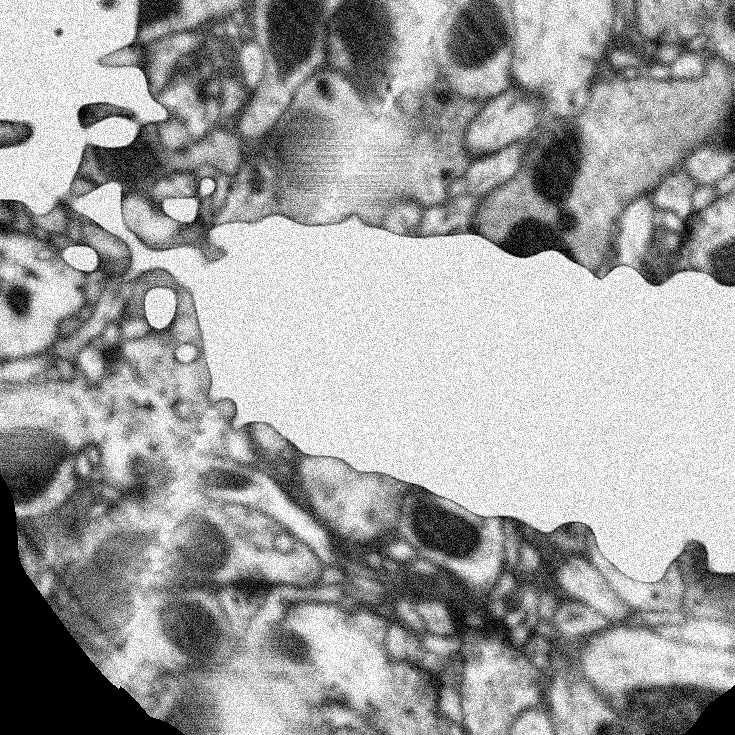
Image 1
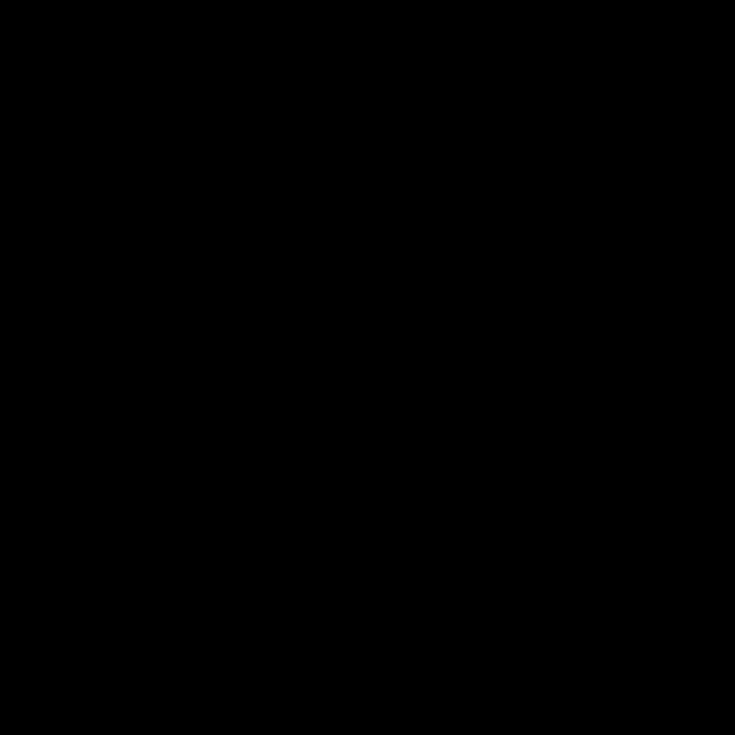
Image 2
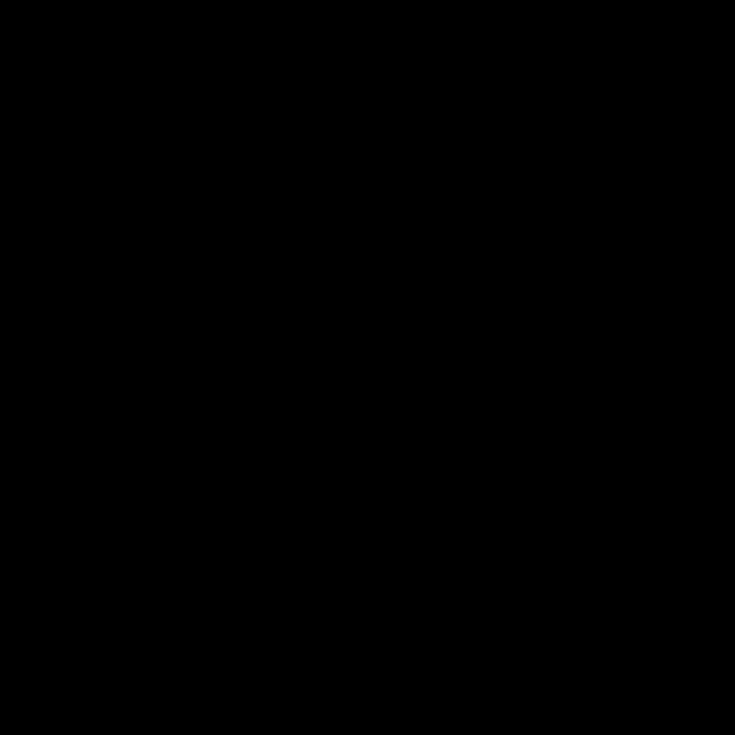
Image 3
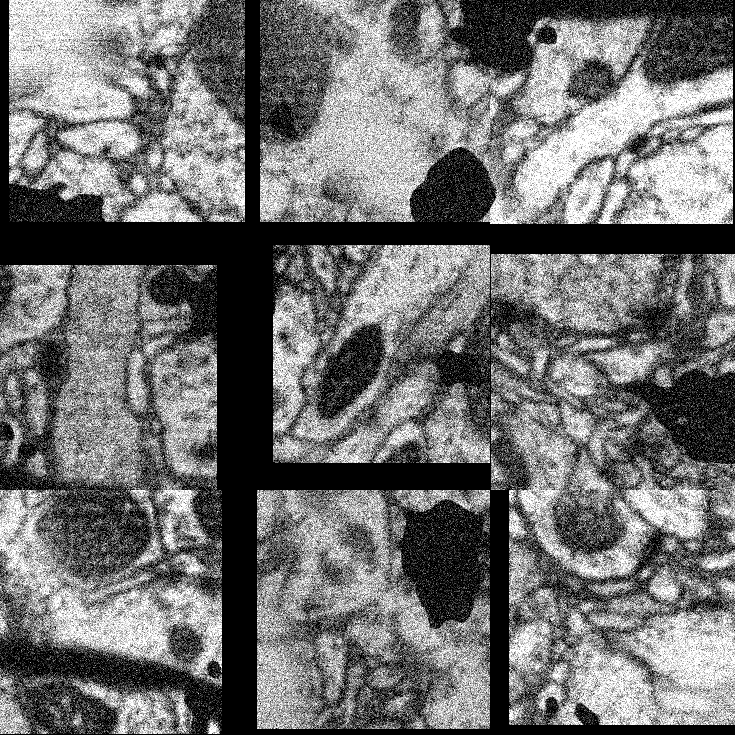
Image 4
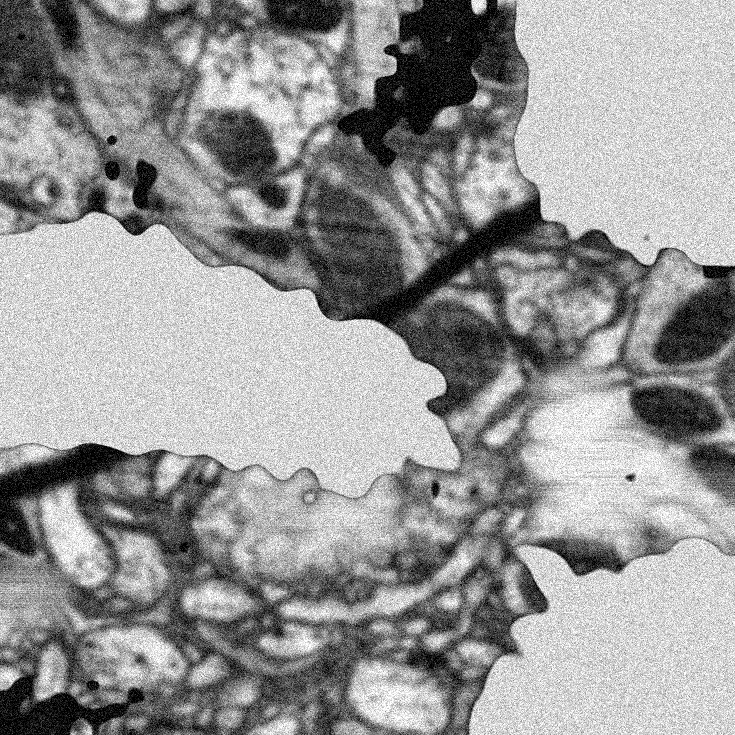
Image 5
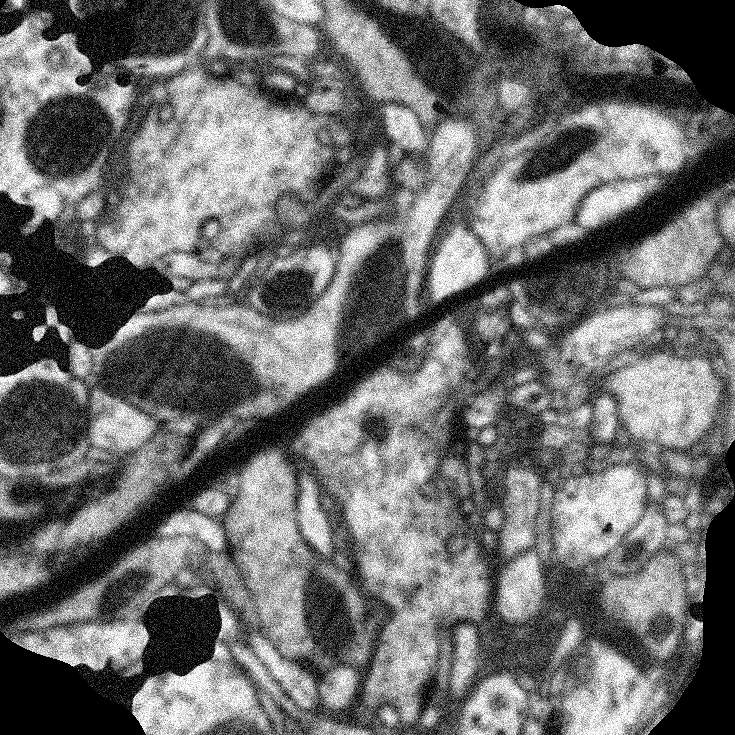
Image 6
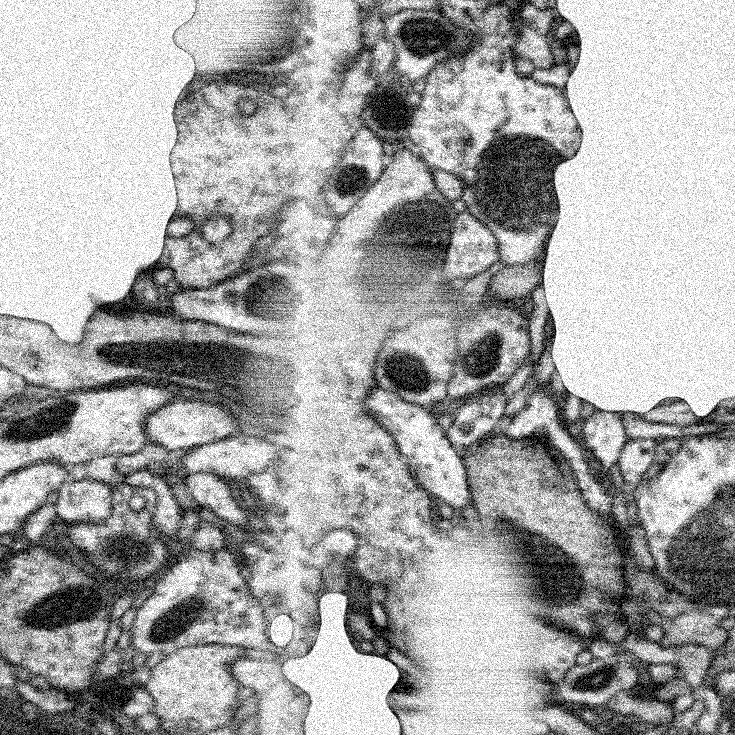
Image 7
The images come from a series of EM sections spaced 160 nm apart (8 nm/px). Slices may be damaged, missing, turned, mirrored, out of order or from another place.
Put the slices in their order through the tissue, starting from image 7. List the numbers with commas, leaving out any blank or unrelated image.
7, 6, 5, 4, 1

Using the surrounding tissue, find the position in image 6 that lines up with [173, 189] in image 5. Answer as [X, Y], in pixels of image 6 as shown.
[58, 498]

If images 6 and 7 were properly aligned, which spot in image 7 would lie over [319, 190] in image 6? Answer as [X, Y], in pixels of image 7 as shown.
[168, 265]

